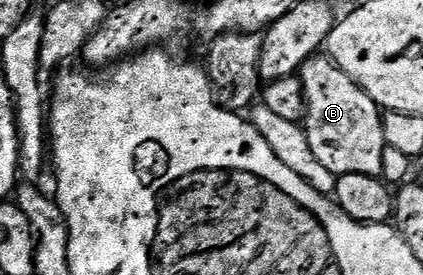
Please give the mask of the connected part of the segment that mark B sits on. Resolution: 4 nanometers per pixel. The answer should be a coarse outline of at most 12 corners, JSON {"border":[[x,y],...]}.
{"border":[[326,54],[300,69],[308,146],[337,177],[381,177],[378,103]]}

